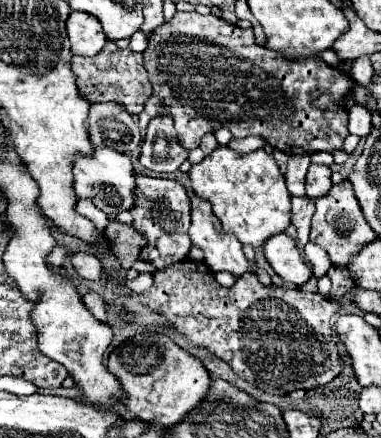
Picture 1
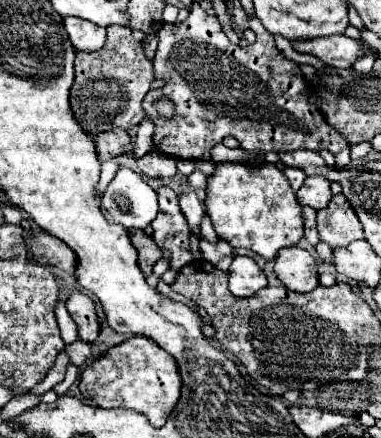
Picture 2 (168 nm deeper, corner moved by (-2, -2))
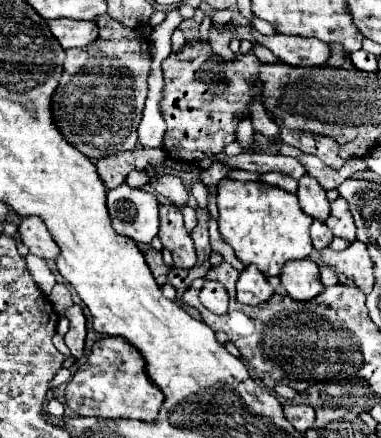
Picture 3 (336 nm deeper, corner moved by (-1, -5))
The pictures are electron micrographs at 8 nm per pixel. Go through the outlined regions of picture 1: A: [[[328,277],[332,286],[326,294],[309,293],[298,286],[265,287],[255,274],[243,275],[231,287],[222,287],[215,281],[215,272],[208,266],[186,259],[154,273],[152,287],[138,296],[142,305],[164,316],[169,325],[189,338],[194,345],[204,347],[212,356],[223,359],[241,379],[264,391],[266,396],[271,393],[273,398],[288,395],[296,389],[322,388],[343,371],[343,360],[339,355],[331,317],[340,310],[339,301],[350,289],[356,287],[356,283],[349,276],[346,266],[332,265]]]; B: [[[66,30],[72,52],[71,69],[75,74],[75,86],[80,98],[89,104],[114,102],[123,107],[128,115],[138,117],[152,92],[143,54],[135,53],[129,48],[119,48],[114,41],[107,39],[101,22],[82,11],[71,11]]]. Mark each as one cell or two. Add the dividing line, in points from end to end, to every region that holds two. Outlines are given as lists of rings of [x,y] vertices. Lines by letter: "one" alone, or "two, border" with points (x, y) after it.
A: one
B: two, border (107, 39), (95, 54), (90, 56), (72, 54)

